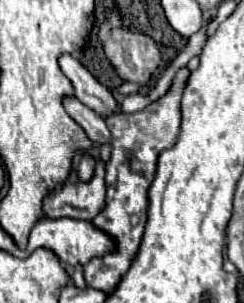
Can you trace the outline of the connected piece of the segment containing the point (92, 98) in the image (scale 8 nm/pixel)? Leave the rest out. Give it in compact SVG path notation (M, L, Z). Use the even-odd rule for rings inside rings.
M63 54L59 58L59 66L61 66L63 74L73 82L75 98L79 102L83 102L87 108L91 108L93 112L97 112L103 118L115 114L119 110L119 102L115 100L115 96L103 84L99 84L89 74L89 70L81 66L79 60L75 60L69 54Z

